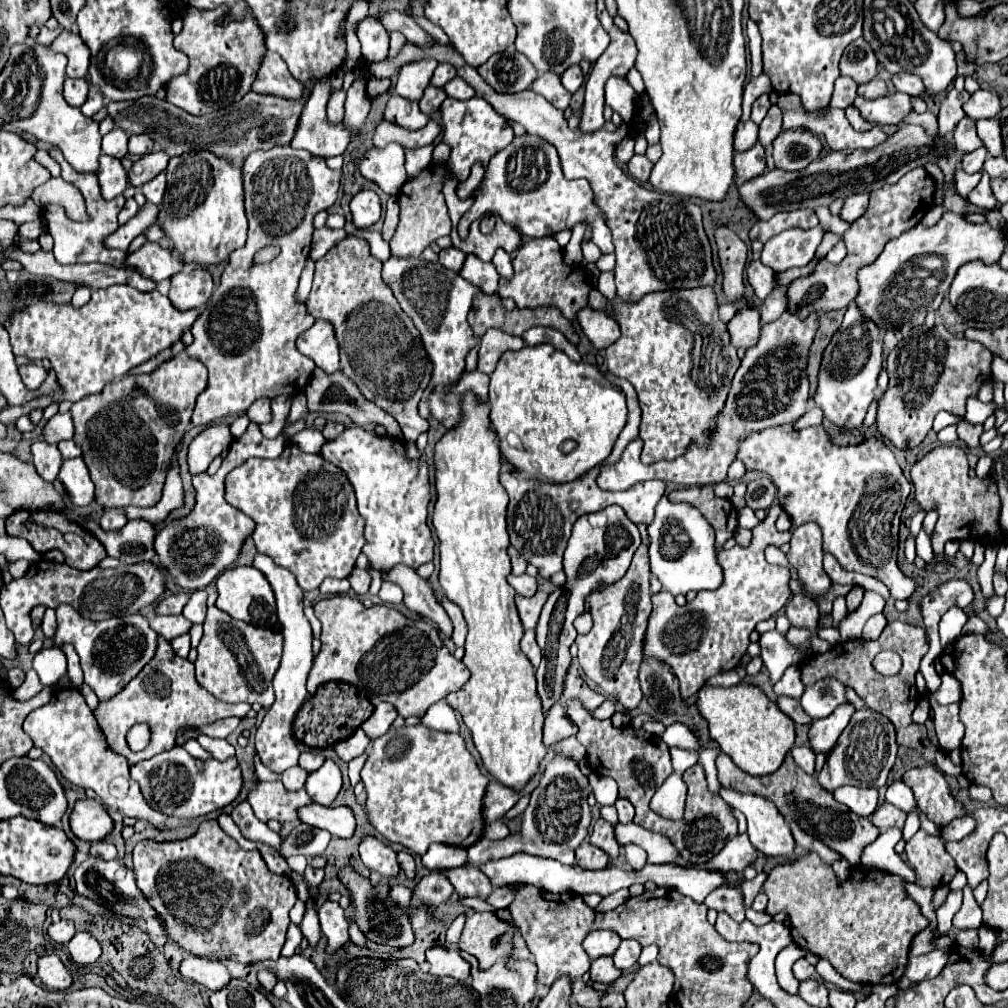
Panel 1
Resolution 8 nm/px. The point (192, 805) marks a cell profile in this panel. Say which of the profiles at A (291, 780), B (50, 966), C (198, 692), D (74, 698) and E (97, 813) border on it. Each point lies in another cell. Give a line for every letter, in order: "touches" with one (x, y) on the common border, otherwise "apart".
A: apart
B: apart
C: touches (154, 755)
D: touches (143, 796)
E: apart

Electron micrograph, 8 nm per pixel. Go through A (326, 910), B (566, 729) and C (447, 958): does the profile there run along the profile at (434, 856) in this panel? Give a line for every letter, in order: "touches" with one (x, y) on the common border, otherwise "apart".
A: apart
B: apart
C: apart

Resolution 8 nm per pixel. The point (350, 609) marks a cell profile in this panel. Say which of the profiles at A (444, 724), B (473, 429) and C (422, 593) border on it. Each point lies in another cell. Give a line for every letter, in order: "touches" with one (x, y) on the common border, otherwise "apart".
A: touches (430, 707)
B: touches (465, 682)
C: touches (438, 631)

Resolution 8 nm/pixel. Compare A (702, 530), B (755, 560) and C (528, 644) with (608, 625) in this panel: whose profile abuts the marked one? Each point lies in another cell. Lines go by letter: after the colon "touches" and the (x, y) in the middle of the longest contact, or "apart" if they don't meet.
A: touches (649, 562)
B: touches (646, 625)
C: apart

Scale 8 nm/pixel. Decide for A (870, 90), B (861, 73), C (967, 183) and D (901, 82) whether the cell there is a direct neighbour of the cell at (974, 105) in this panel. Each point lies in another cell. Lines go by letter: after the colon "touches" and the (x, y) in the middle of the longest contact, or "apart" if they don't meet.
A: apart
B: apart
C: apart
D: apart

